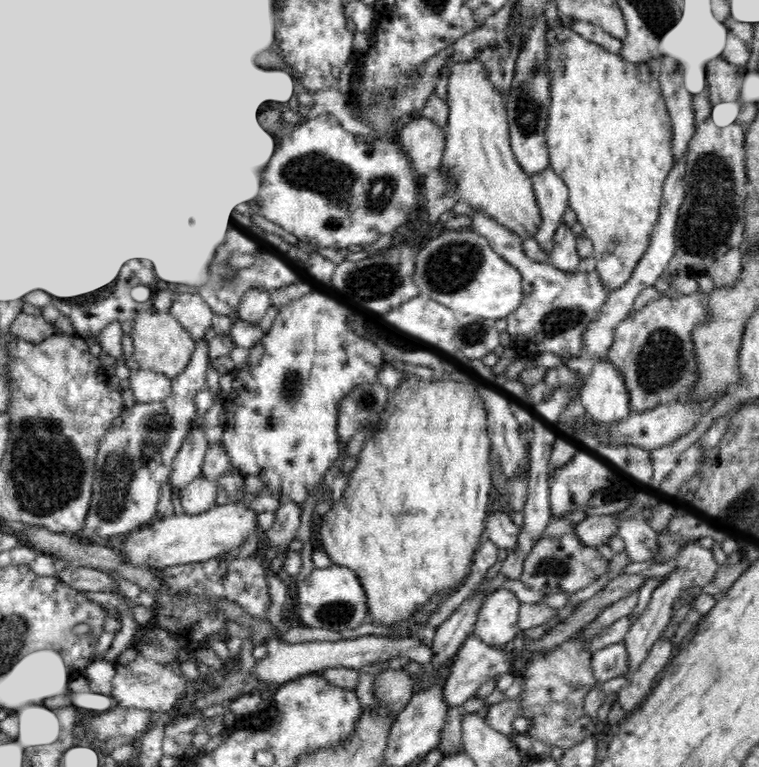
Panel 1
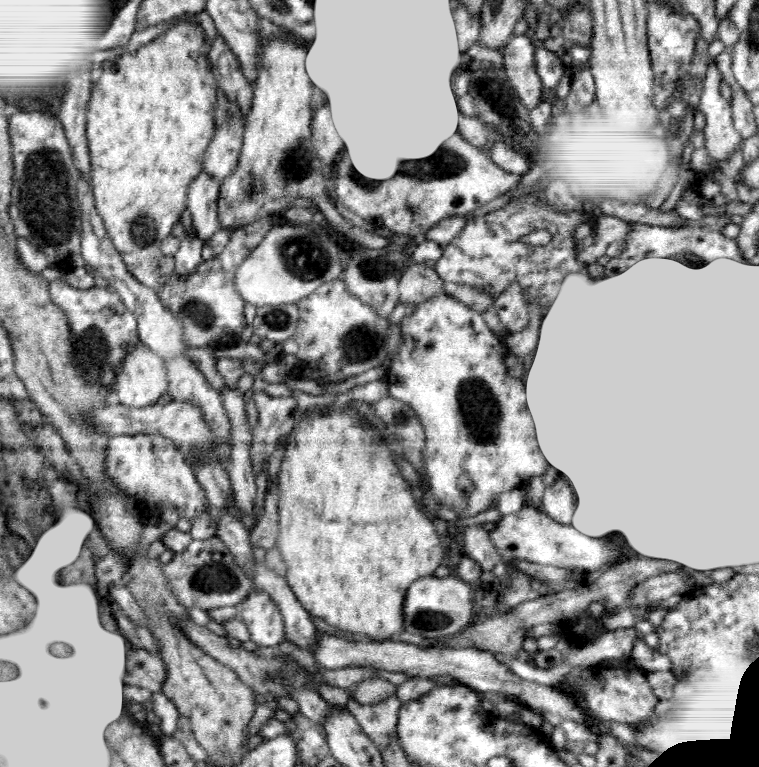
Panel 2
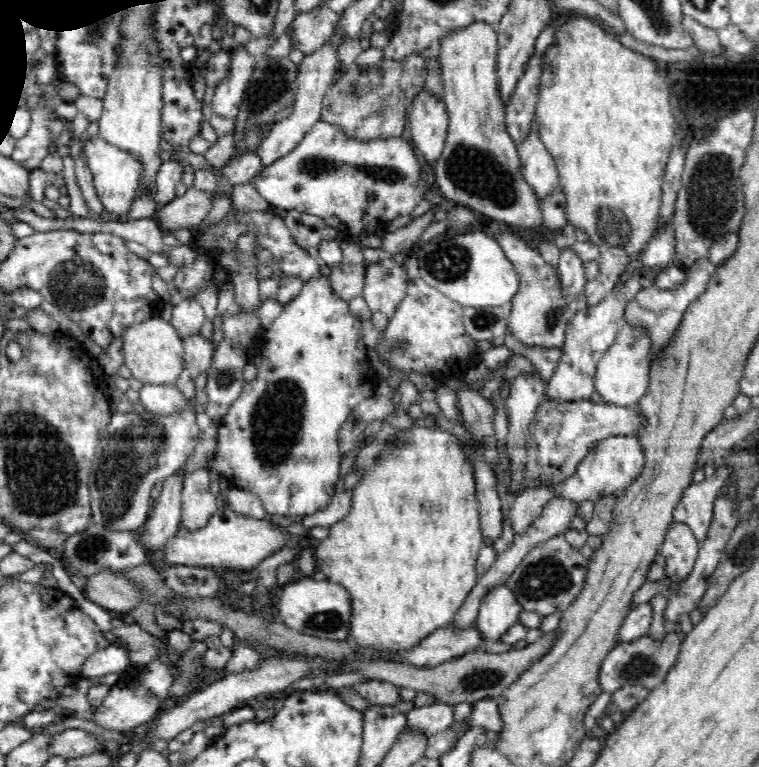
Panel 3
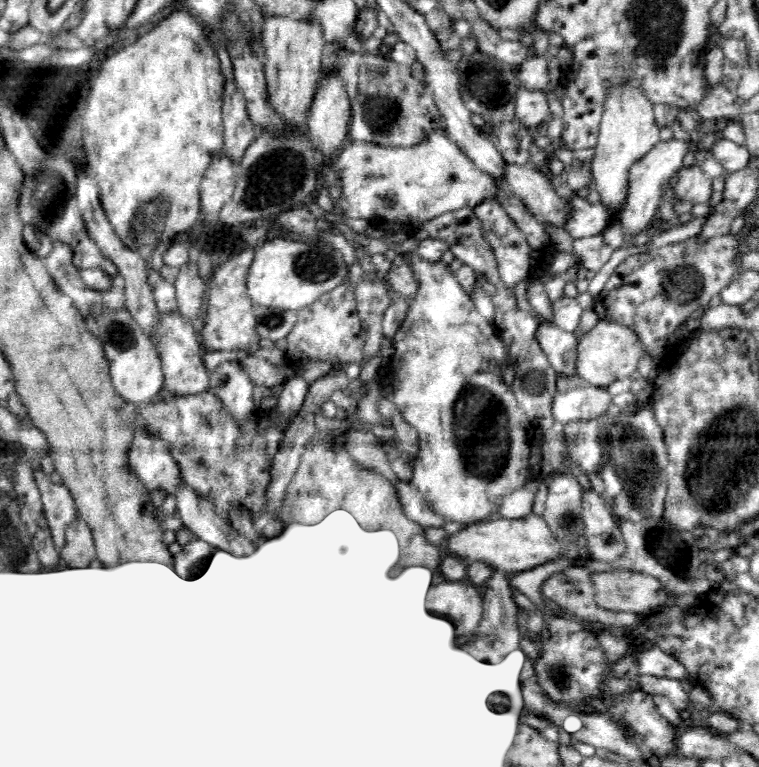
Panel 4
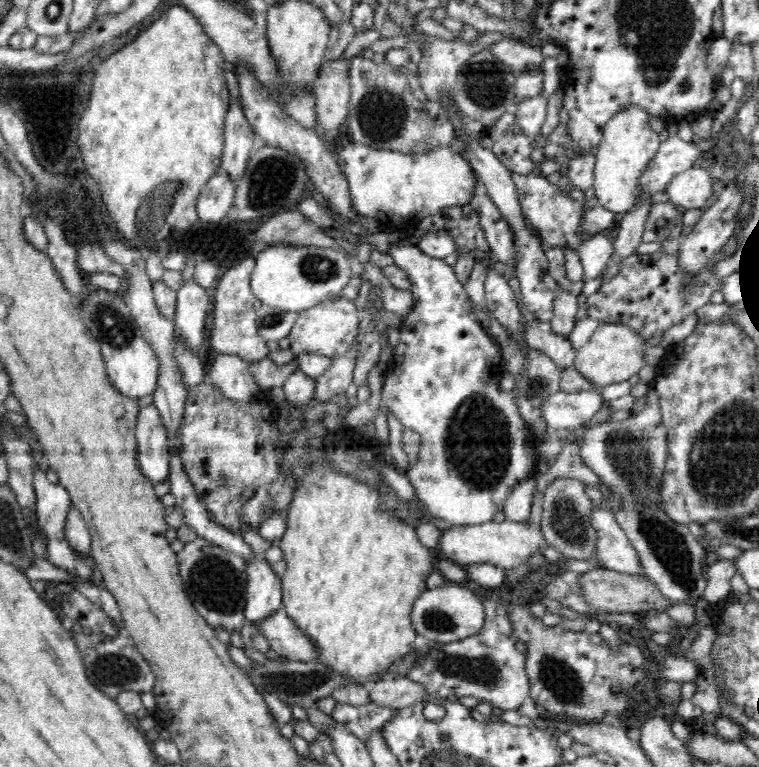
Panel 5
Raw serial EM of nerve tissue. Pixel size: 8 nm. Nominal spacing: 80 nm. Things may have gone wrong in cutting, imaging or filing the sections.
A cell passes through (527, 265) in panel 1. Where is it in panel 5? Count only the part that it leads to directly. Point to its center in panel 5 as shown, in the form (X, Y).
(235, 332)

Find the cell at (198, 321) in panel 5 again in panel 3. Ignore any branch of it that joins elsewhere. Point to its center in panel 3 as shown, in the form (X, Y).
(570, 273)

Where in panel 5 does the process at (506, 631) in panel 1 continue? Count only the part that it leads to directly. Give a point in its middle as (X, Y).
(264, 595)

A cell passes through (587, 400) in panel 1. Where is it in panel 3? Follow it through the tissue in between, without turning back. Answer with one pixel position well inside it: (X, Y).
(621, 377)

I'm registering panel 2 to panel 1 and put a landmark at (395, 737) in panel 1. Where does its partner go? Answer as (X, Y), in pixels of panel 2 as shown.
(365, 740)

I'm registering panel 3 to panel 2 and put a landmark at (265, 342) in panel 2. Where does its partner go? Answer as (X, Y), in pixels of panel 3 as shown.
(493, 342)

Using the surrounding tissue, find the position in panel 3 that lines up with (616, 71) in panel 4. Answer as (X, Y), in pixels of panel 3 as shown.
(142, 71)

